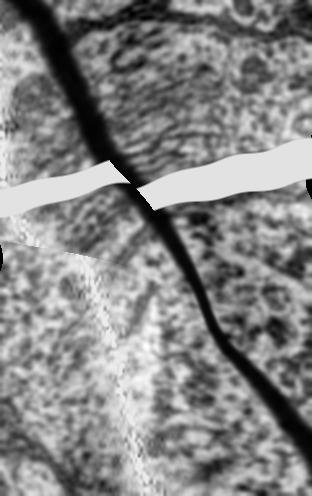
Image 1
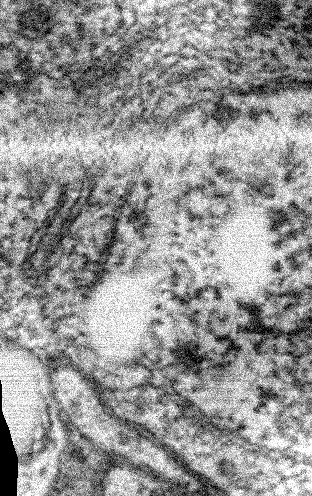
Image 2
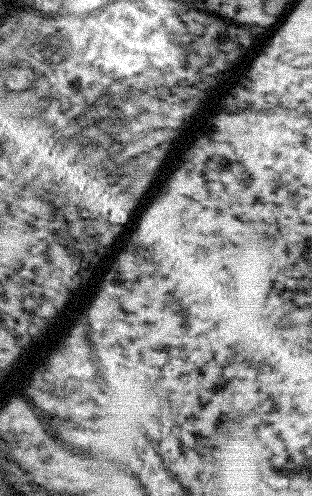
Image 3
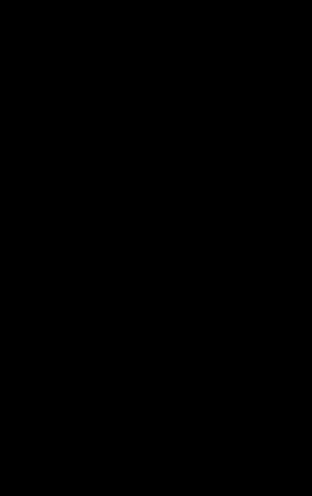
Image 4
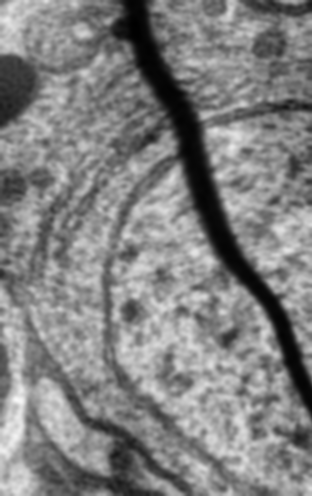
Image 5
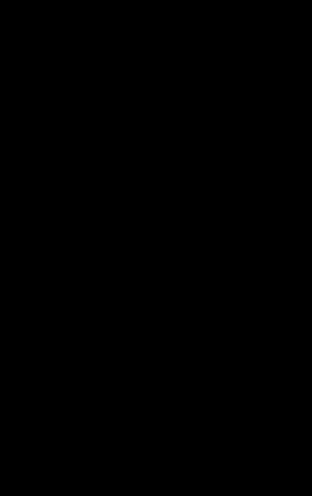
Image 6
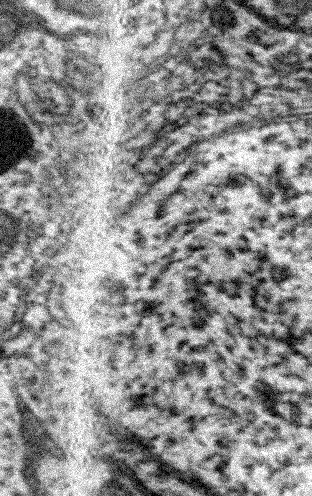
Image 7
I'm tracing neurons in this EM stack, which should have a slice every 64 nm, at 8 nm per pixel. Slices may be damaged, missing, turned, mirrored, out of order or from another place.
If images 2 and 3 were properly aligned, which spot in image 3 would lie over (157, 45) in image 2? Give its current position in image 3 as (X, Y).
(186, 103)

